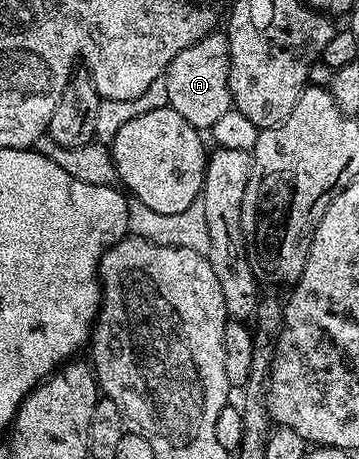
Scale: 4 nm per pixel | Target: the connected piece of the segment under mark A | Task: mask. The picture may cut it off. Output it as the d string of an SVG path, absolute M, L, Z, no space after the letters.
M214 29L209 34L195 41L195 45L187 45L183 53L179 53L169 62L169 70L163 76L165 86L165 98L168 106L198 129L211 129L223 113L227 113L233 107L233 98L231 97L231 85L229 84L229 37L224 30Z

